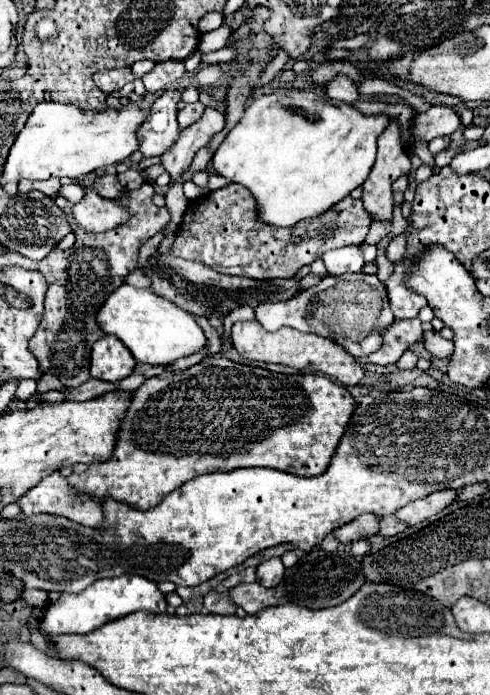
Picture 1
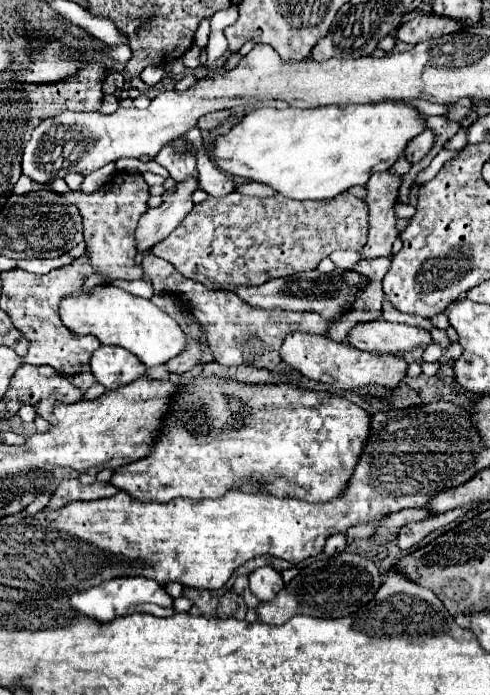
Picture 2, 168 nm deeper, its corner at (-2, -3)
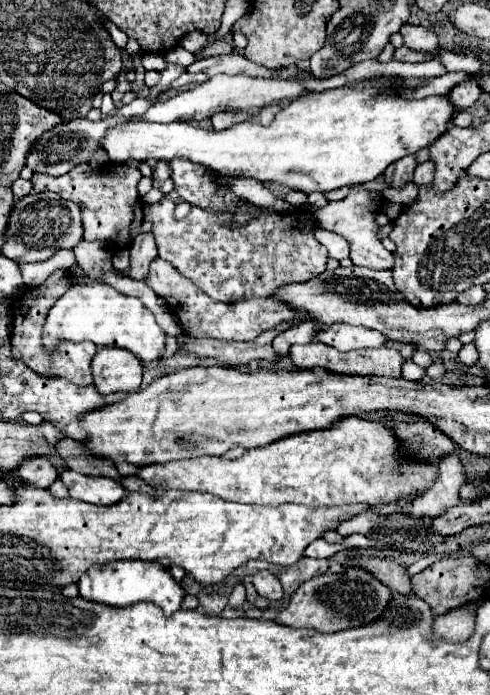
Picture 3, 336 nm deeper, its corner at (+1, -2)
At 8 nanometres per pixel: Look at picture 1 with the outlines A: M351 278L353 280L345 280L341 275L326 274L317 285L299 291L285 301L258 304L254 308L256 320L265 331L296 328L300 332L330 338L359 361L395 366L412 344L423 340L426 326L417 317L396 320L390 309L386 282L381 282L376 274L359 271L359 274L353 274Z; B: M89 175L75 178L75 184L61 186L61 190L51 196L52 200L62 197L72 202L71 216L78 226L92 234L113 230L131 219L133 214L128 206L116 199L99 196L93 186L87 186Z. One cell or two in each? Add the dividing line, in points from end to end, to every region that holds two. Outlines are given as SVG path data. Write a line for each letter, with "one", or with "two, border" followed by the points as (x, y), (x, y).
A: two, border (395, 318), (382, 334), (381, 344), (365, 359)
B: two, border (75, 183), (83, 190), (83, 194), (79, 201), (72, 203)

